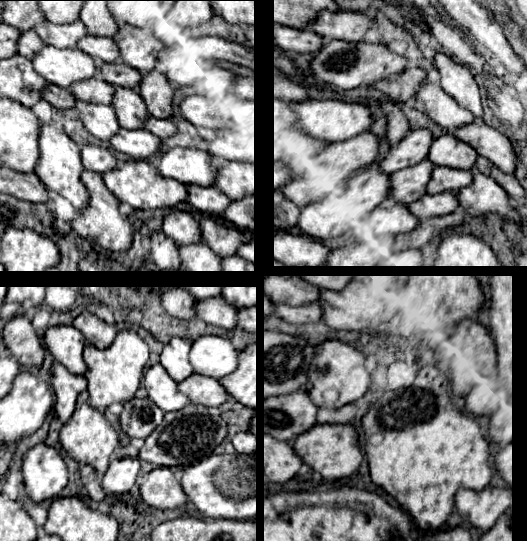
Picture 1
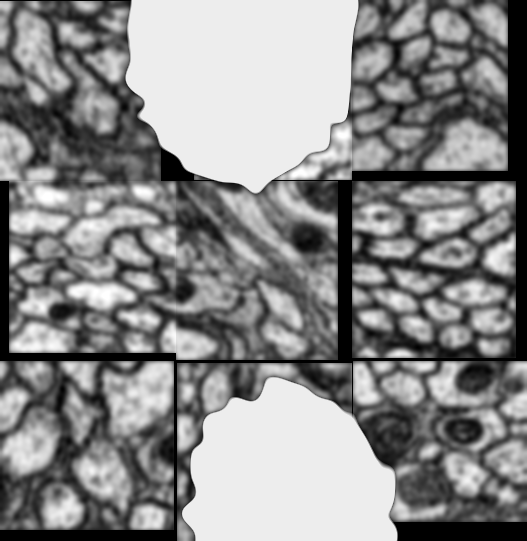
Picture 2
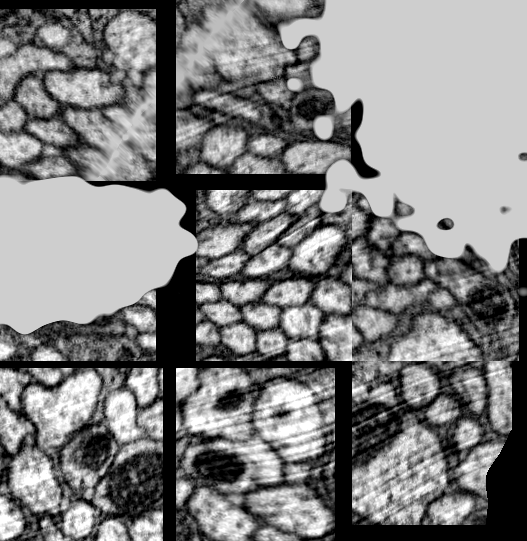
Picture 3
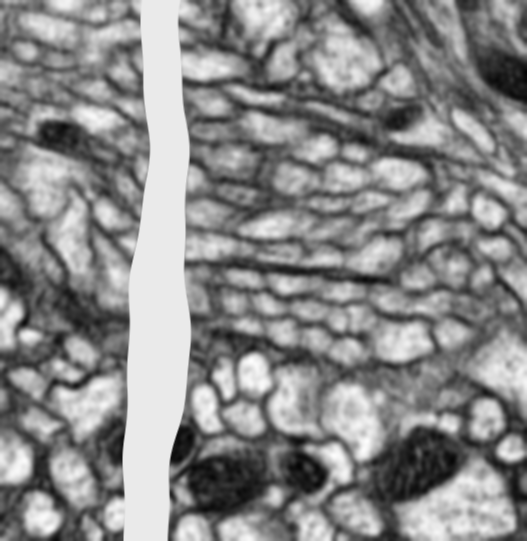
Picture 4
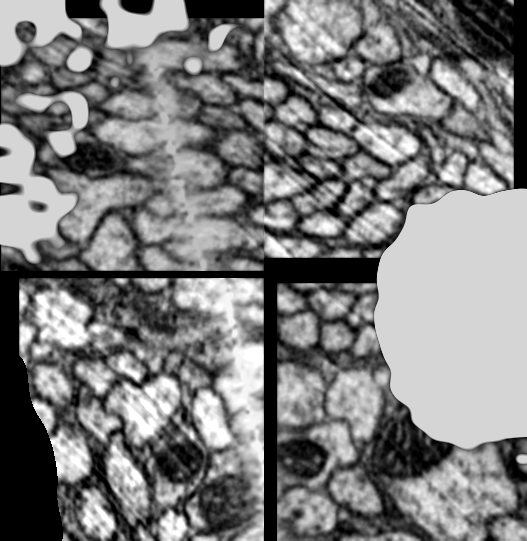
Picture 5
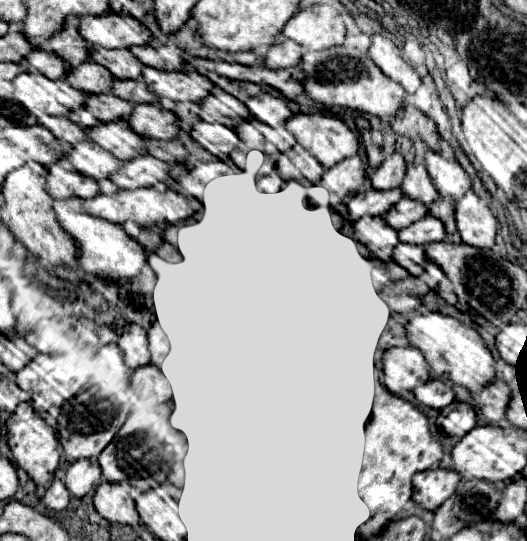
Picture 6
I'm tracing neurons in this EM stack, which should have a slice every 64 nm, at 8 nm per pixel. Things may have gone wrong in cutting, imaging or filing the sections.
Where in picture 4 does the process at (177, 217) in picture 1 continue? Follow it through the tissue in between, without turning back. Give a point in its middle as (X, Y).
(252, 280)

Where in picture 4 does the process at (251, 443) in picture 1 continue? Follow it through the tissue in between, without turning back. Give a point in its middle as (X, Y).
(274, 498)

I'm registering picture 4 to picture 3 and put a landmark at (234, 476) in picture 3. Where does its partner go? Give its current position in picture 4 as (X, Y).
(324, 479)

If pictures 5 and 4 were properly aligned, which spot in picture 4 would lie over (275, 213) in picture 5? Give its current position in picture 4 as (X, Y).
(290, 253)

